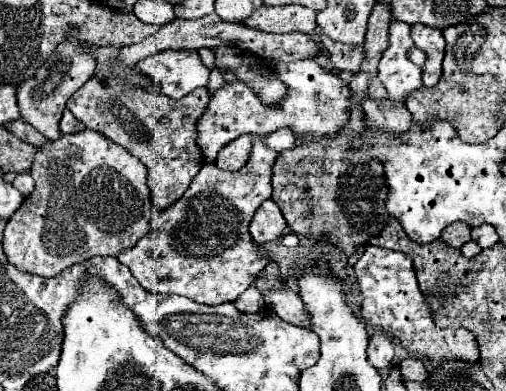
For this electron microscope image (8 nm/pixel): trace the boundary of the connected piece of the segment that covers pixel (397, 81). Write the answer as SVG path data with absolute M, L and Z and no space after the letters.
M392 21L388 27L388 49L378 65L378 79L388 91L388 99L406 103L408 95L422 87L422 69L408 59L408 51L414 47L410 27L400 21Z

